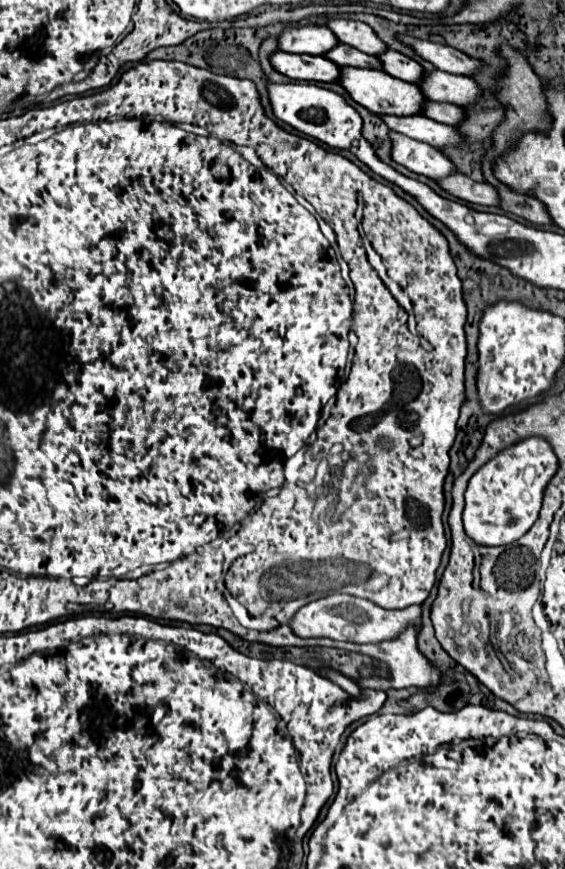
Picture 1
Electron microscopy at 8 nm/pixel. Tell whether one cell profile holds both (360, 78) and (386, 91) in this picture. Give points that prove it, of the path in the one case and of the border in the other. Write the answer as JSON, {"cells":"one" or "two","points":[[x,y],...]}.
{"cells":"one","points":[[373,82]]}

